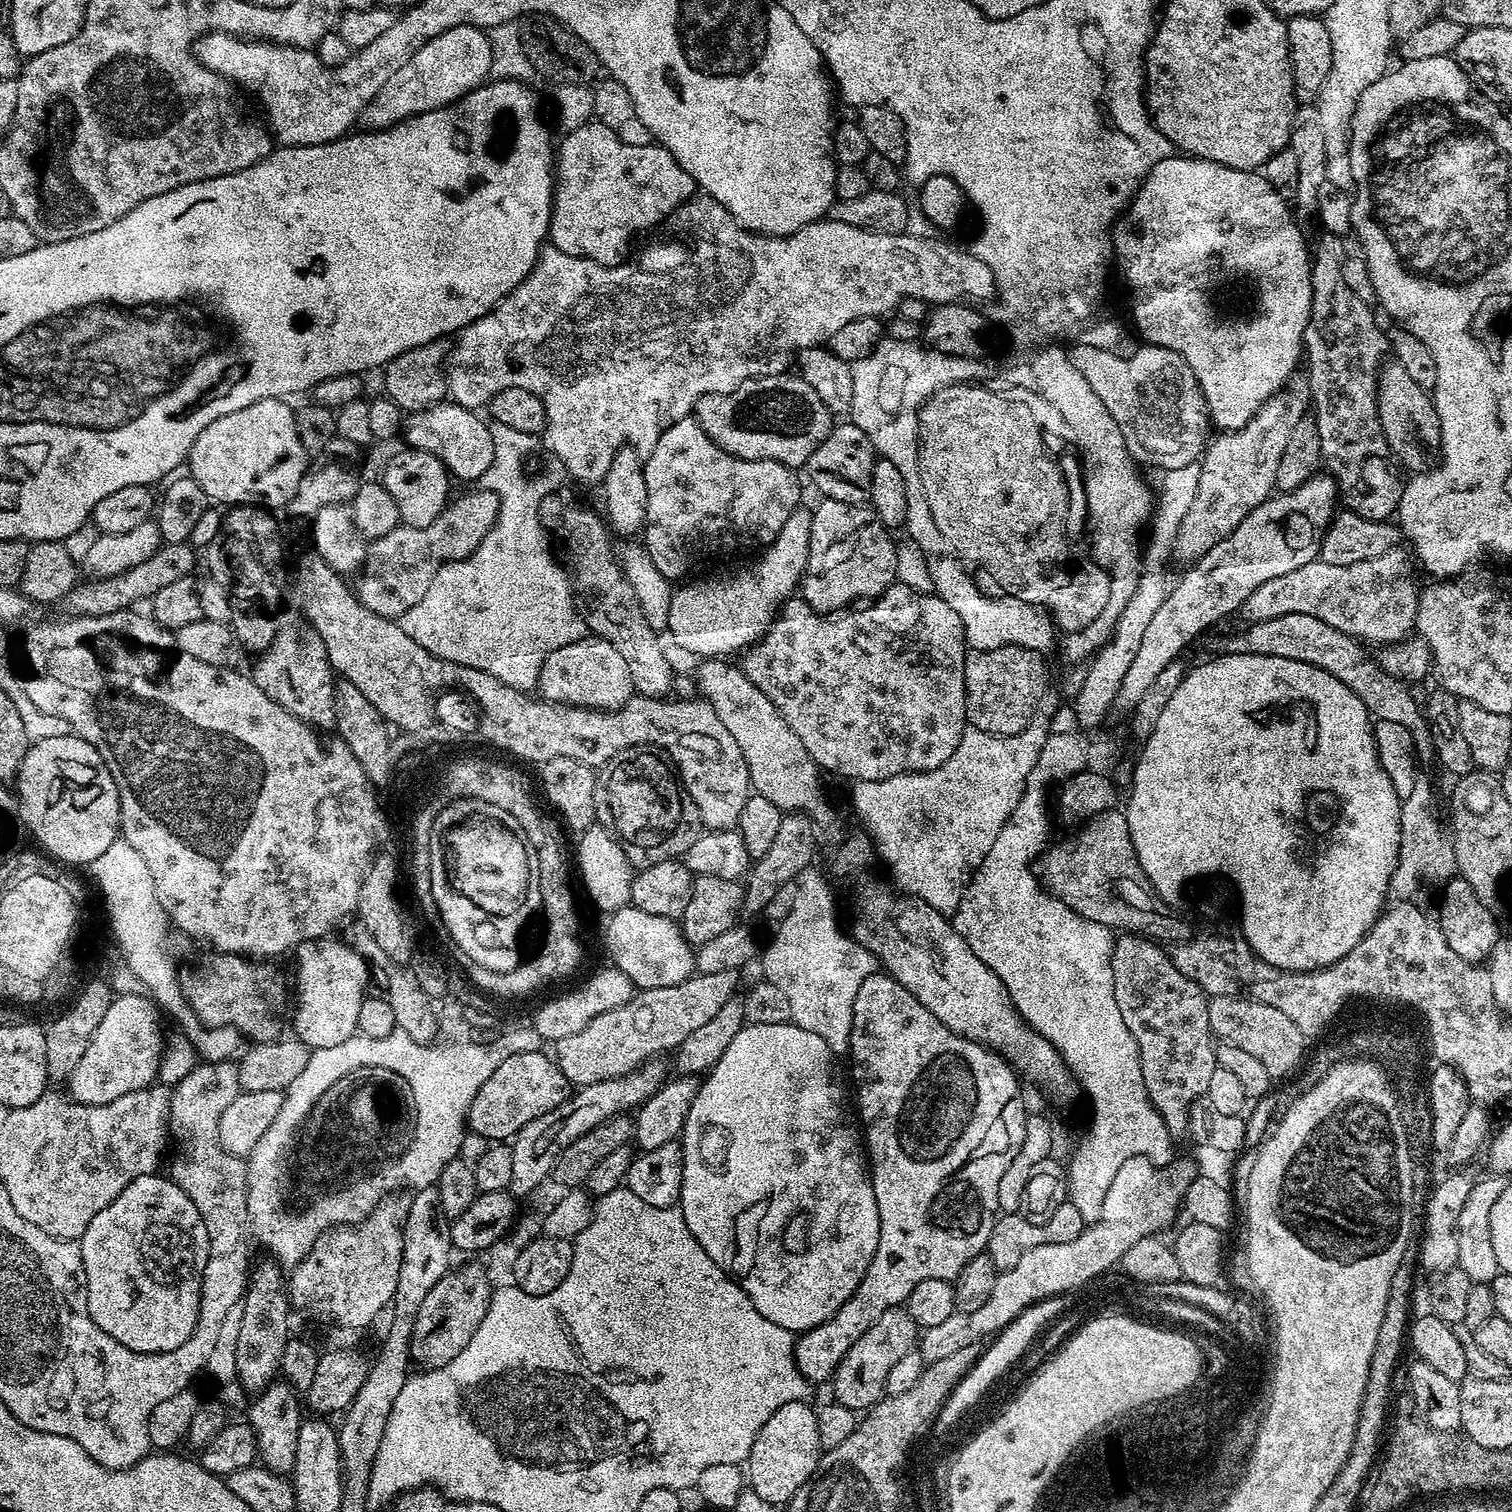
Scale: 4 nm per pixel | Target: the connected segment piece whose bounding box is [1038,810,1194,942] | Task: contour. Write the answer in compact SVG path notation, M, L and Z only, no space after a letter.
M1123 811L1100 812L1079 826L1076 836L1049 843L1040 853L1038 875L1043 887L1082 918L1124 934L1139 934L1157 942L1183 942L1193 935L1185 917L1176 916L1171 903L1159 896L1146 878Z

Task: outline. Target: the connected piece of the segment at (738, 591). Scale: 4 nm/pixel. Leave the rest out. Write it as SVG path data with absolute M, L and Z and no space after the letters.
M797 506L790 518L786 518L786 526L782 526L780 533L761 551L764 553L757 560L752 560L733 572L712 576L709 580L696 580L693 584L681 583L681 588L677 587L672 594L667 627L667 631L672 632L676 639L677 646L693 652L696 658L724 658L729 655L727 652L739 653L755 644L768 631L784 601L795 593L792 592L795 588L797 591L798 585L804 579L804 570L808 566L811 525L811 511L807 507L804 509L804 506Z

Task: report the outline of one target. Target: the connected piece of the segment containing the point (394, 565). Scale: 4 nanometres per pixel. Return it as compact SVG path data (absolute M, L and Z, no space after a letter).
M487 490L479 491L468 492L457 500L455 497L430 526L401 526L371 541L358 576L360 585L354 588L360 603L379 616L399 618L426 594L426 590L430 590L430 582L434 582L434 574L441 565L469 556L492 529L500 509L496 495Z

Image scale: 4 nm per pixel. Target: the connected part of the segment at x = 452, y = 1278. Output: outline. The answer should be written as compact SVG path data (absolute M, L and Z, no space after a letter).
M464 1264L453 1267L426 1294L418 1309L418 1318L414 1321L412 1331L412 1356L425 1369L440 1368L449 1364L466 1346L470 1346L470 1338L474 1330L486 1318L486 1310L490 1310L490 1302L494 1291L494 1283L488 1272L480 1264Z

